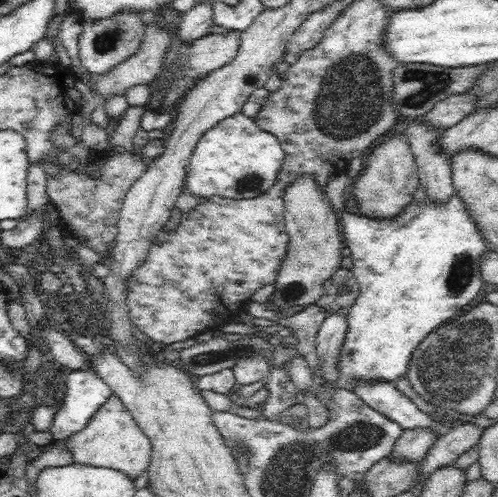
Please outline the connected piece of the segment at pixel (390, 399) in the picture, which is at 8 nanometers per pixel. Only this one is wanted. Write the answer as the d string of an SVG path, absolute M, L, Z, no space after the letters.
M358 381L355 393L368 406L400 424L403 429L430 427L438 436L445 433L445 429L438 429L438 421L418 409L408 396L396 389L396 382Z

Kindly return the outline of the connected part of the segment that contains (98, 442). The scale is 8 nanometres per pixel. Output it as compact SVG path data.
M114 394L98 408L84 430L66 438L73 463L113 468L135 480L150 464L152 445L124 403Z

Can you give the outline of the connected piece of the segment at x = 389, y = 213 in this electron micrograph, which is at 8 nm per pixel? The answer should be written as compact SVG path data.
M406 135L393 136L364 157L364 165L353 182L353 194L357 203L356 213L364 217L396 218L414 201L419 187L419 174Z

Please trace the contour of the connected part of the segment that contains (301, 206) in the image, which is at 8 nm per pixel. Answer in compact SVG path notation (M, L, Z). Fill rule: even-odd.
M300 176L287 186L282 194L285 204L285 228L289 235L288 252L280 264L278 278L269 304L279 317L286 317L285 310L291 306L315 303L323 293L323 284L340 268L342 262L343 235L338 232L338 220L326 192L316 185L312 177Z

